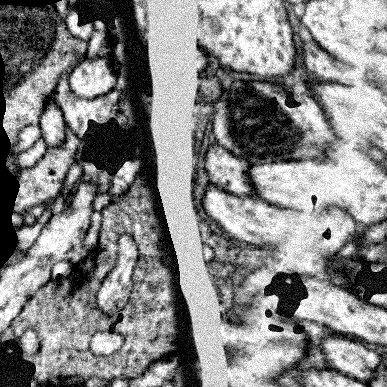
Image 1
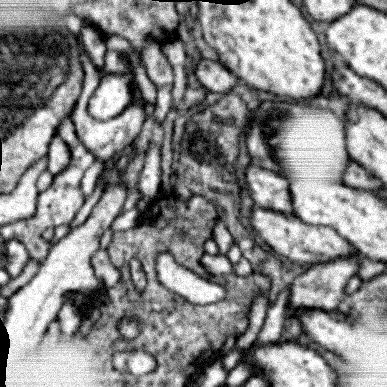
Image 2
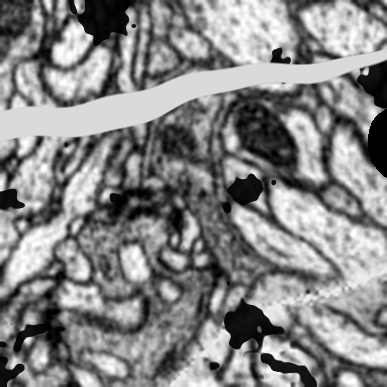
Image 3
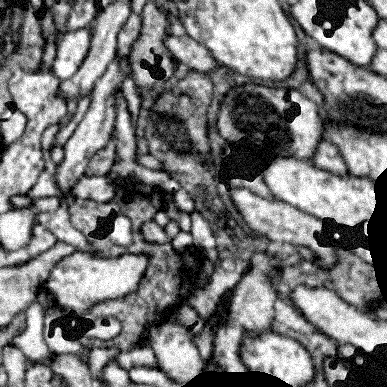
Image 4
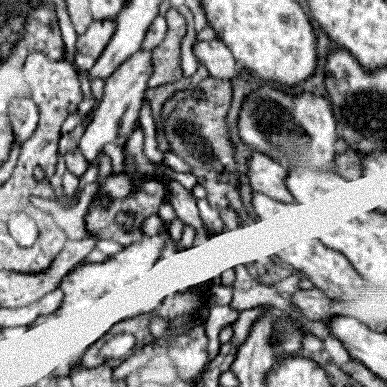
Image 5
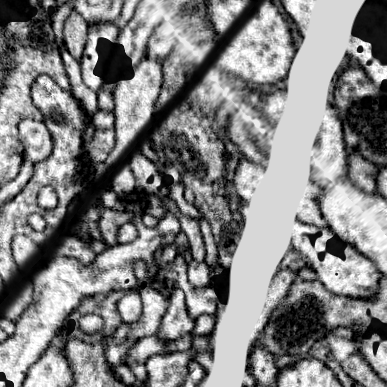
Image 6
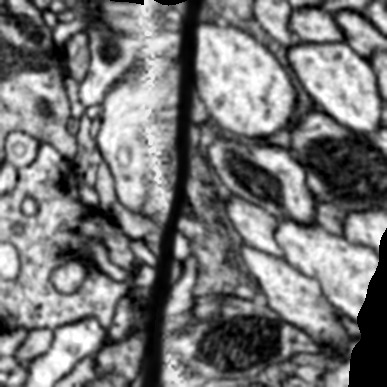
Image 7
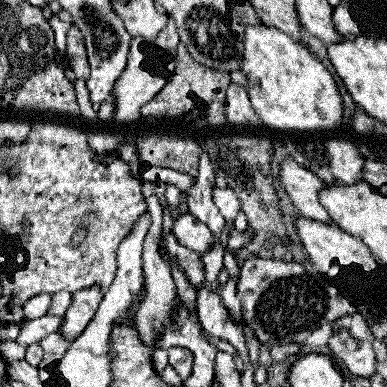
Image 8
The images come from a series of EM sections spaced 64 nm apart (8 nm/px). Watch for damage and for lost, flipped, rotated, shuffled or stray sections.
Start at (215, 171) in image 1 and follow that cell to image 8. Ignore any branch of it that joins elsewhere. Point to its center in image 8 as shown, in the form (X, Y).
(303, 186)

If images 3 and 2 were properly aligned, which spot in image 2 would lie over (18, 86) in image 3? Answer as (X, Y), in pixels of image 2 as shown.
(56, 134)

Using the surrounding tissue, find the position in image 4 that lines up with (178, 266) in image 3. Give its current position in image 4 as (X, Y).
(167, 238)

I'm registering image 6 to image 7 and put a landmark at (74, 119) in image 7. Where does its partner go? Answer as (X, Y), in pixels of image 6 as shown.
(85, 104)

